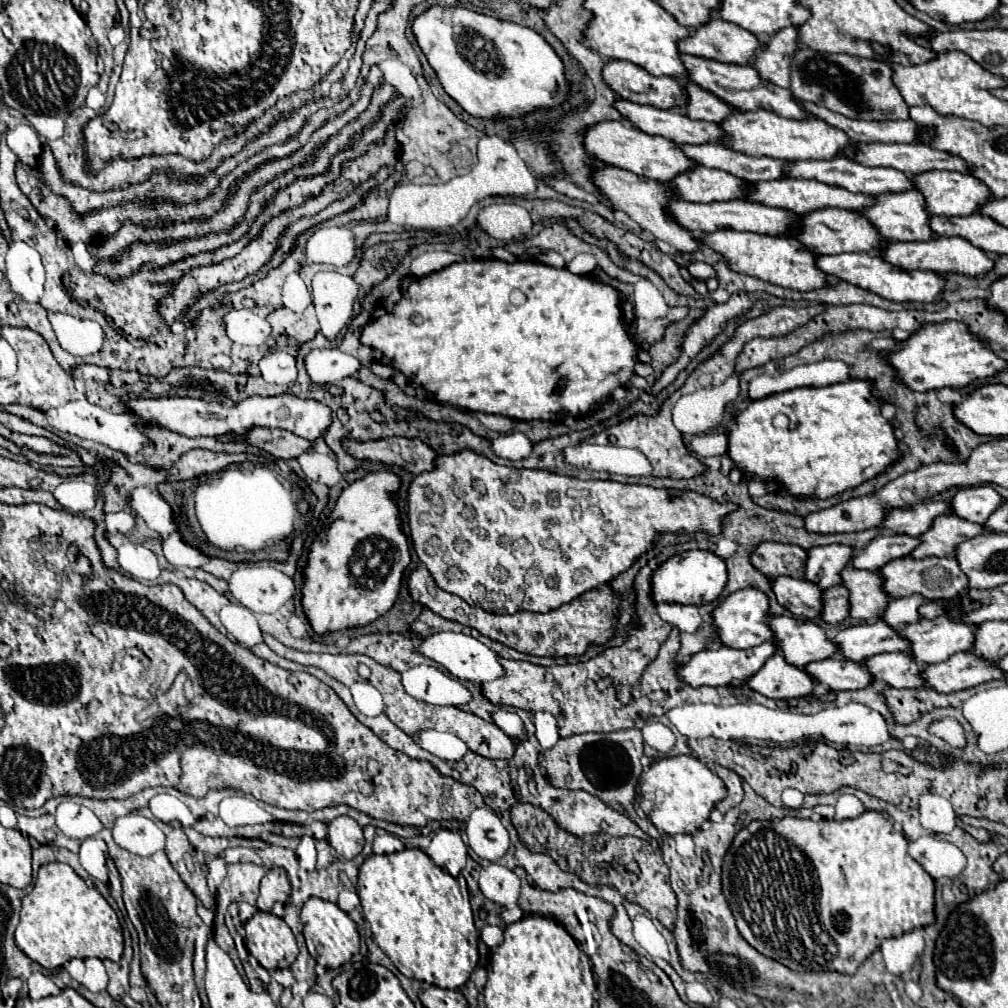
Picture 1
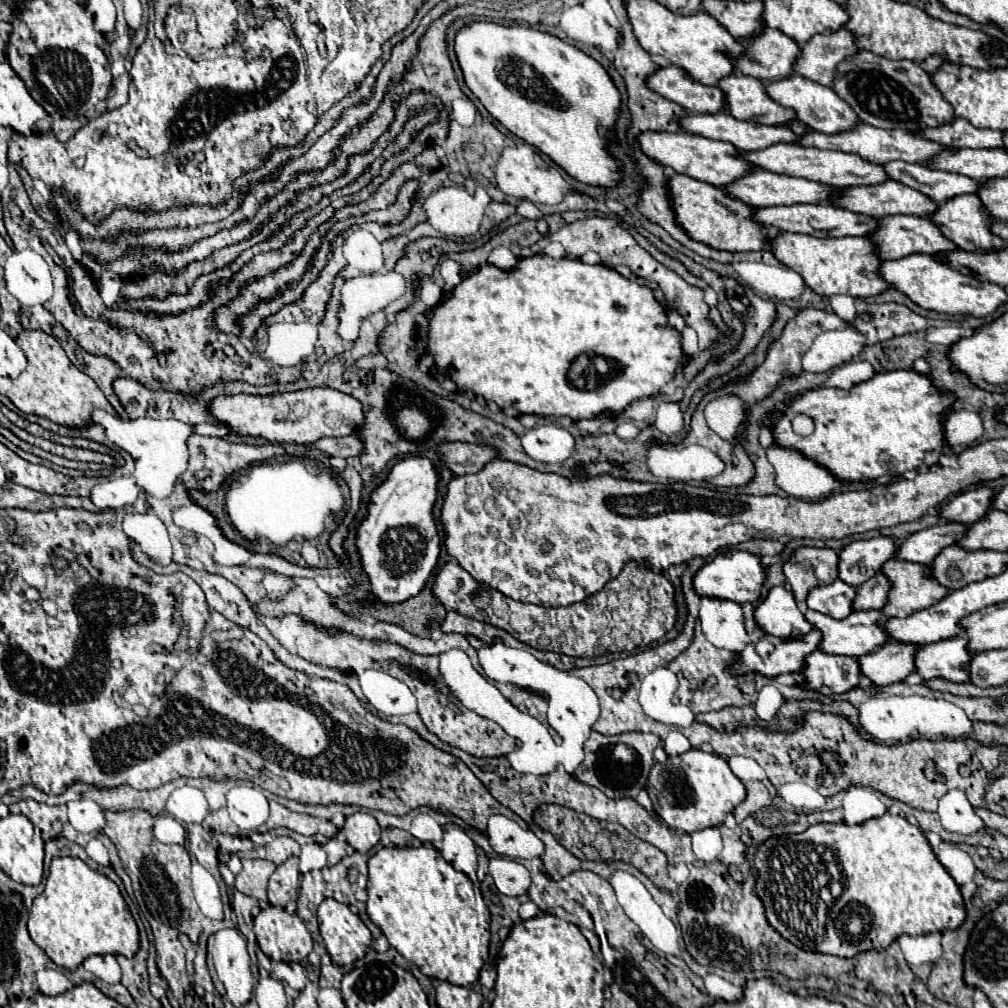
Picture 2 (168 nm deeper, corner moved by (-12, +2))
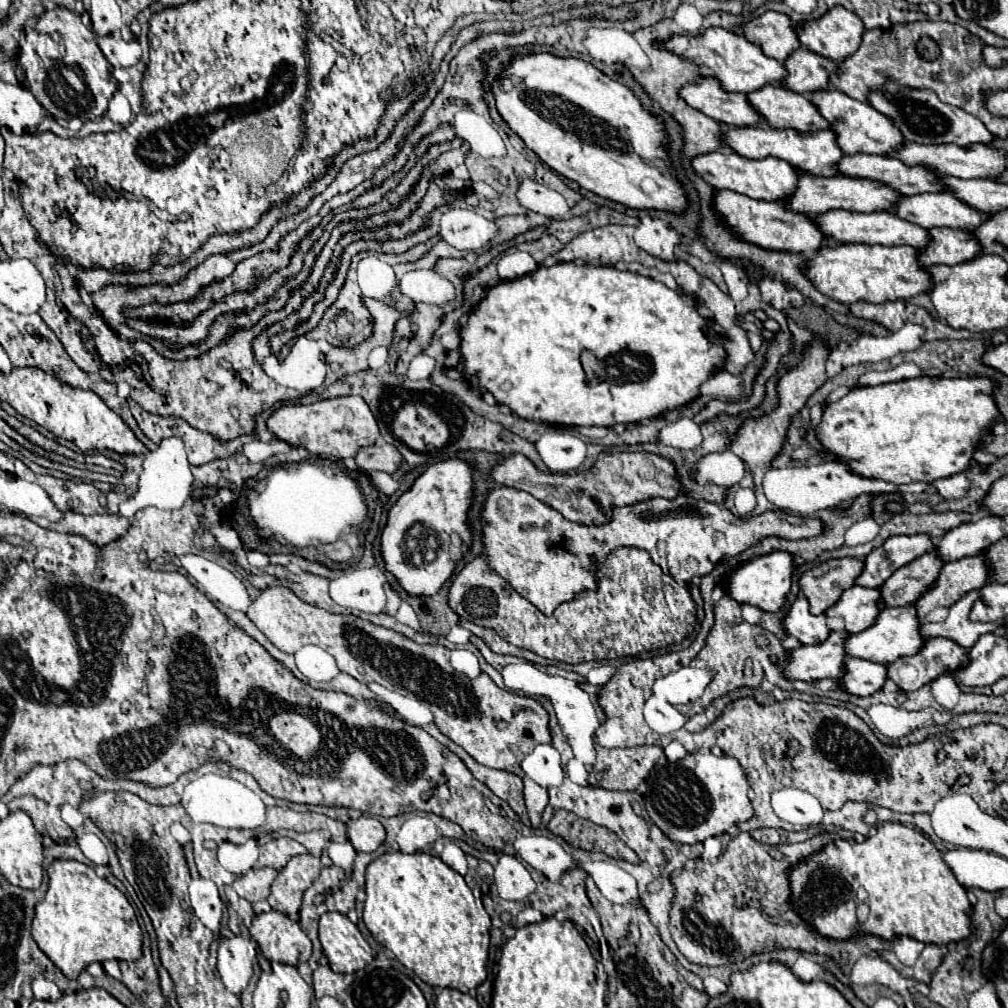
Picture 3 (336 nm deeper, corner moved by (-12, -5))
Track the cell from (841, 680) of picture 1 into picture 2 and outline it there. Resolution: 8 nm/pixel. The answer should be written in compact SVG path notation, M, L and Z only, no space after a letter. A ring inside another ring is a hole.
M890 640L888 644L884 644L884 648L862 656L858 664L862 674L868 676L876 686L904 682L908 674L916 672L914 658L920 648L920 644L904 644L898 640Z

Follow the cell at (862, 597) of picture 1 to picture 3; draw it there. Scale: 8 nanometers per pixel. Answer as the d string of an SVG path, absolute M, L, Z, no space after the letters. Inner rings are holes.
M964 557L958 561L944 563L940 569L940 579L936 579L936 587L920 595L914 603L918 619L924 619L936 607L950 607L964 593L972 589L980 589L988 583L988 569L984 557Z

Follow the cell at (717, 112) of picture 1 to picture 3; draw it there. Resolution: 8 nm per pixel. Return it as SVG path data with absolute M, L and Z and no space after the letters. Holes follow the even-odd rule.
M780 85L760 87L760 91L752 91L746 97L754 111L778 131L788 127L796 131L820 131L830 127L830 123L804 95L788 91Z

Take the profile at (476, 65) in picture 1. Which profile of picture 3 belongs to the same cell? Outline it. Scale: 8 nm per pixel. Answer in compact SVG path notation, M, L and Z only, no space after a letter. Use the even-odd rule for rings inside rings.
M530 51L514 55L508 65L504 65L504 73L492 81L490 89L506 125L556 173L604 199L618 201L632 209L664 209L674 213L686 209L686 195L676 185L662 147L666 143L662 121L650 115L626 85L612 81L592 63L554 53Z

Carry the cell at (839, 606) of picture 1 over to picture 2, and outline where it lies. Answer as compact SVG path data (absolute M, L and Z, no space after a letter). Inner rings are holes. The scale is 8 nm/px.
M878 572L870 580L866 580L856 590L856 604L854 610L872 610L872 608L884 608L888 602L888 592L892 588L892 582L884 572Z

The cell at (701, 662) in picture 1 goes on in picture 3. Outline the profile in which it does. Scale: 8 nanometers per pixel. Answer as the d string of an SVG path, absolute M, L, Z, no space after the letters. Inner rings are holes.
M846 631L830 633L824 643L818 645L800 645L788 649L784 677L786 679L800 679L800 681L818 681L818 679L838 679L844 667L844 639L848 637Z

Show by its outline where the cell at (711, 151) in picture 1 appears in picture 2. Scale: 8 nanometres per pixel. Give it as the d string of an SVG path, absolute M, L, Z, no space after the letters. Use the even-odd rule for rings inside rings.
M774 144L772 148L764 148L764 152L748 152L744 156L748 156L748 160L752 160L752 164L756 164L758 168L770 170L774 174L804 176L806 180L820 180L824 184L832 184L838 188L866 186L866 184L876 186L876 184L884 184L886 180L890 180L882 164L872 164L868 160L862 160L858 154L808 148L802 144Z

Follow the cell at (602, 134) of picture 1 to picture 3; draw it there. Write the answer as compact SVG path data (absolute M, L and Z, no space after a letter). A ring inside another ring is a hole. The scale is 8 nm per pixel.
M712 151L704 155L696 155L692 157L692 169L698 177L702 177L708 185L716 189L728 189L728 191L742 193L752 199L764 199L764 201L776 201L776 199L792 195L792 191L796 189L796 181L800 177L796 167L782 159L776 159L776 157L748 159L734 151Z

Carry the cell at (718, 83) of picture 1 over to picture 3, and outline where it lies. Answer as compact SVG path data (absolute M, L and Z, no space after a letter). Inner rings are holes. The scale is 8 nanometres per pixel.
M836 89L814 91L810 95L810 99L812 99L812 103L816 103L816 107L820 107L820 115L824 115L824 119L828 119L828 123L832 123L830 131L836 135L836 143L846 155L856 155L856 153L884 155L884 153L898 149L900 143L904 141L902 133L892 125L892 121L886 115L874 111L868 103L850 99L842 91L836 91Z

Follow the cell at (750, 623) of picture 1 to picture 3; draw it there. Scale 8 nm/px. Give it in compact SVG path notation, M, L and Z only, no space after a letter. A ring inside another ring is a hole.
M798 593L788 613L782 617L782 627L790 637L796 637L804 645L822 643L830 633L826 627L826 615L812 615L802 593Z

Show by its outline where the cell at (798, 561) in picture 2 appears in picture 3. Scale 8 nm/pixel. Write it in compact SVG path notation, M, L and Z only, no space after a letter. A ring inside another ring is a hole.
M852 557L828 559L808 571L798 579L800 591L810 603L812 615L822 615L832 607L844 589L854 585L854 579L862 571L862 561Z

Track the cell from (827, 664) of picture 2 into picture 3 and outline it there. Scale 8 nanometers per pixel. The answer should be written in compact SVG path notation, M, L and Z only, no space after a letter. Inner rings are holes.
M848 657L844 661L844 675L840 677L840 685L846 693L868 697L876 693L884 685L884 681L886 681L884 665L856 657Z

